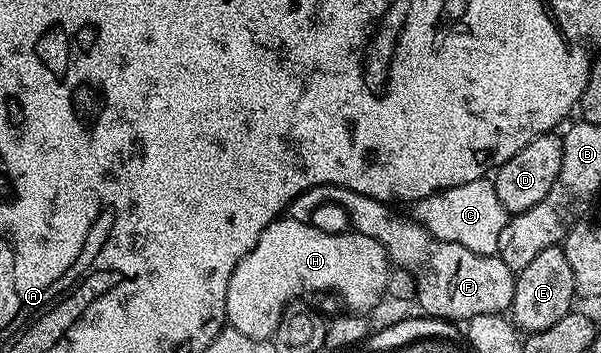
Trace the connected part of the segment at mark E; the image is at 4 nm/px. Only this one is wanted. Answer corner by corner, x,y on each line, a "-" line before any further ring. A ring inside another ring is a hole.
564,246
543,249
531,260
527,269
516,272
513,280
513,305
511,318
513,326
522,333
551,329
559,317
568,315
574,306
573,295
577,291
571,265
567,265
-
573,303
573,304
572,304

